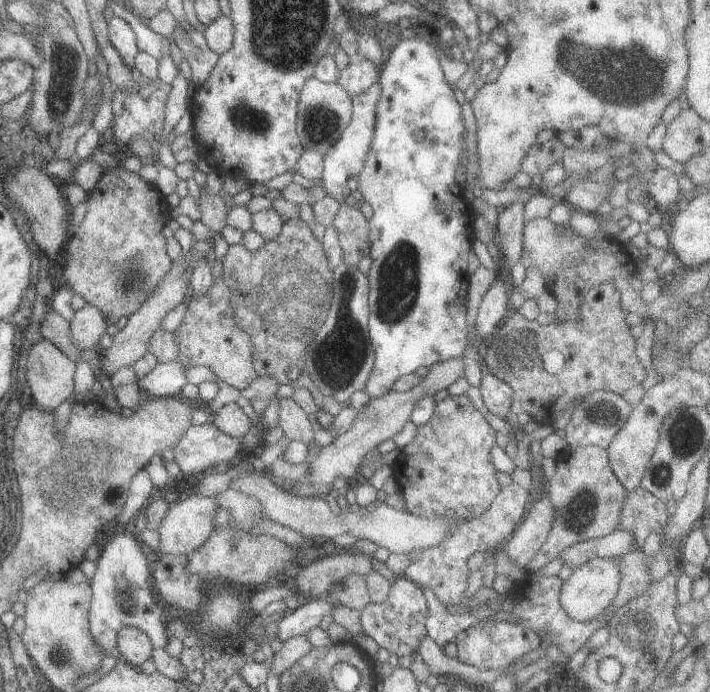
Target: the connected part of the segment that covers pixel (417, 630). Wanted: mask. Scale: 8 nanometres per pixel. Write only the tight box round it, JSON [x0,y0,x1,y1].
[360,576,426,657]

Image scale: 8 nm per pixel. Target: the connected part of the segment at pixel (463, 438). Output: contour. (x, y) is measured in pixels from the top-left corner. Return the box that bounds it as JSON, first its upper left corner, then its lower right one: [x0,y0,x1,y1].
[389,395,500,519]

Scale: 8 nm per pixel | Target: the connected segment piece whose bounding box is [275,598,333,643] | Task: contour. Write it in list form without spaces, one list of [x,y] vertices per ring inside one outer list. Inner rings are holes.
[[[308,598],[301,601],[301,606],[285,613],[277,624],[275,638],[282,643],[296,635],[305,635],[331,614],[331,602],[323,598]]]

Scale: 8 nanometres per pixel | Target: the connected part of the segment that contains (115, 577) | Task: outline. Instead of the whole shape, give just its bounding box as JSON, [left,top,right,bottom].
[87,525,168,655]

